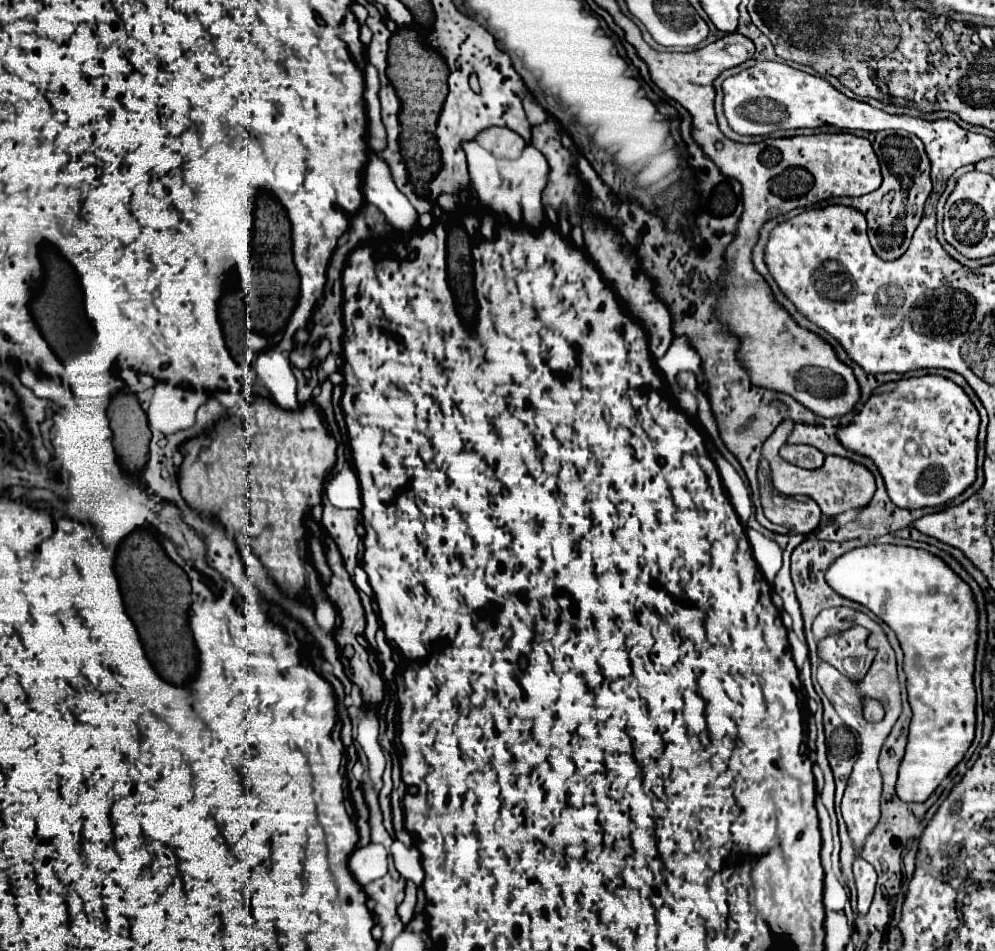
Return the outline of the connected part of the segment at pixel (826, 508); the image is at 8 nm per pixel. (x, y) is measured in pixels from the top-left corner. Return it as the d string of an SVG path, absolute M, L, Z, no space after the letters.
M772 433L772 437L768 437L768 441L762 447L762 457L768 459L770 469L772 469L774 489L784 496L808 495L812 497L820 505L822 515L826 517L834 517L848 509L856 509L856 489L868 489L868 479L872 479L872 473L864 465L856 465L848 459L830 455L826 457L820 469L814 469L814 471L800 469L778 455L778 443L780 441Z

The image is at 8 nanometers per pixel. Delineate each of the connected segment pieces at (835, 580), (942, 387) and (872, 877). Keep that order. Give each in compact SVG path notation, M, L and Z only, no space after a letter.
M866 545L840 555L826 571L826 583L842 597L868 607L898 637L904 651L904 673L908 703L912 707L912 723L906 753L900 763L896 795L902 801L926 801L940 781L962 761L974 739L976 721L976 689L974 689L974 657L978 641L978 613L970 587L938 557L914 547Z
M924 375L878 387L836 437L848 451L874 461L888 497L898 507L918 509L944 505L974 483L978 425L976 407L956 383L940 375Z
M858 857L854 863L854 875L856 875L856 889L858 889L858 913L866 915L876 887L876 871L872 869L872 865L868 865L864 859Z

